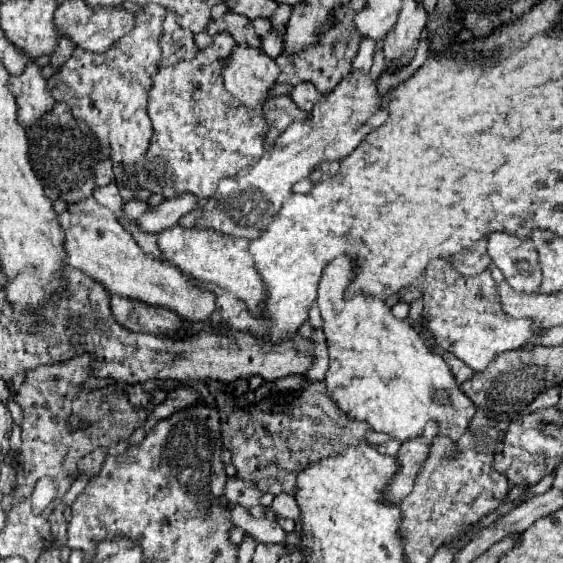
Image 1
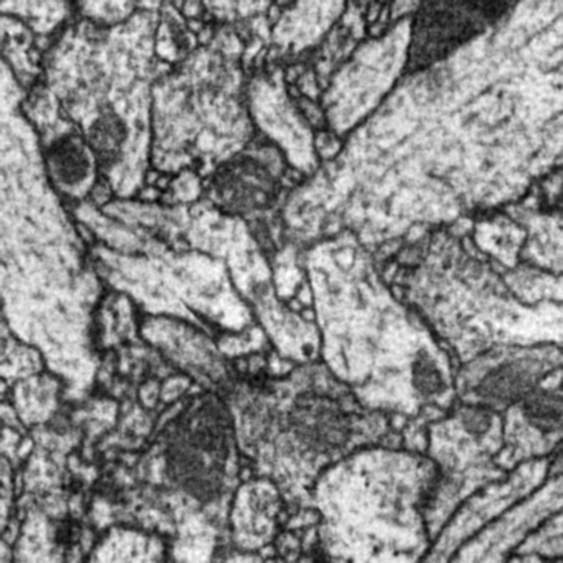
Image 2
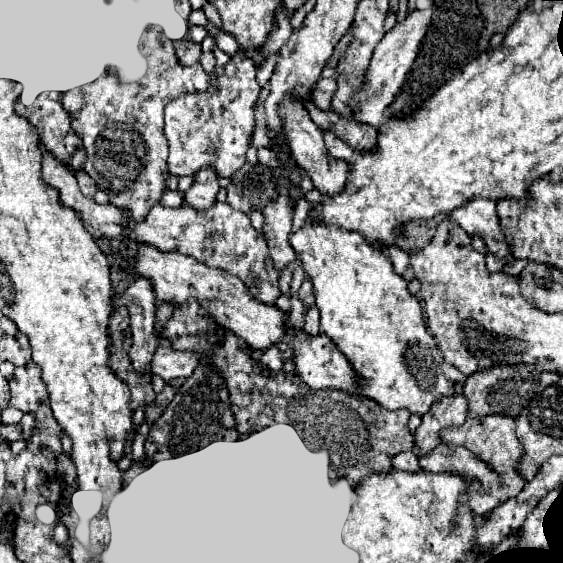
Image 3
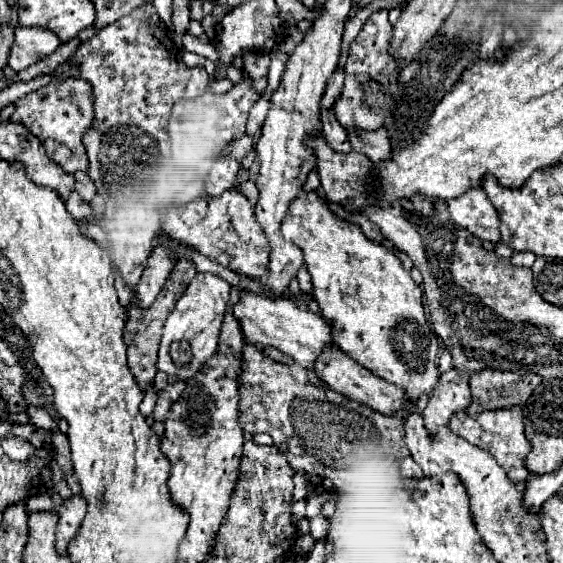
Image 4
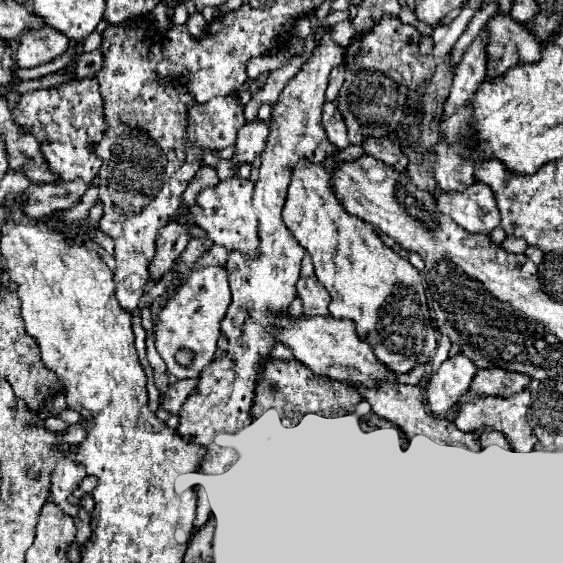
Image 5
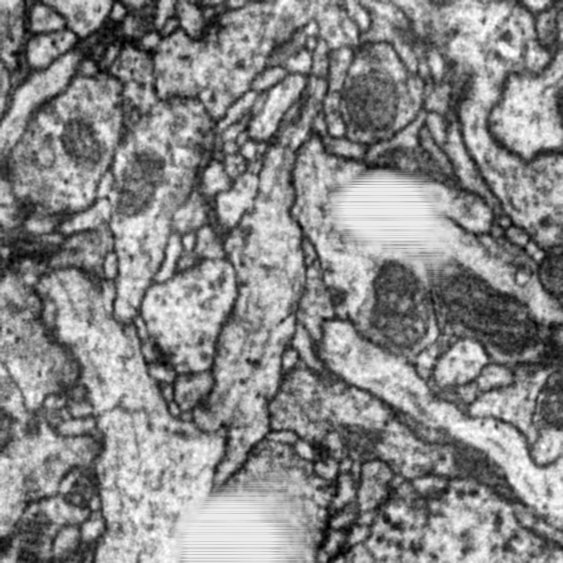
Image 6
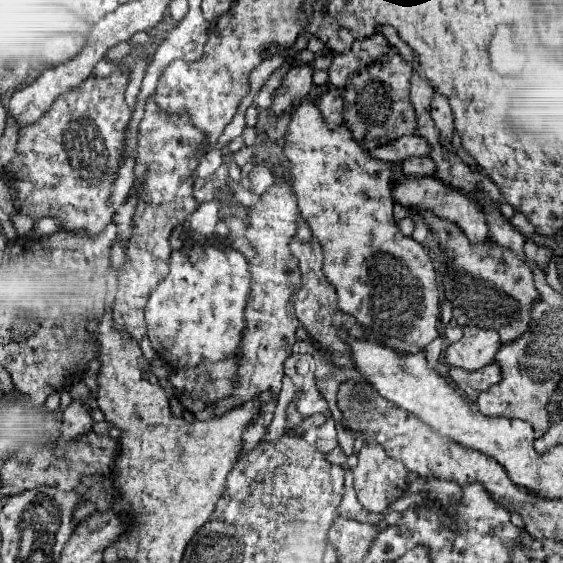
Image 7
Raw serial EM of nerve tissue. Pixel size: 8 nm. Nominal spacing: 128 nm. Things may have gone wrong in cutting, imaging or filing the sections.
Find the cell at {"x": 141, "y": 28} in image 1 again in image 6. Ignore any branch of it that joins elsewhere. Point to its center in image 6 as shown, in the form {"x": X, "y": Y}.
{"x": 173, "y": 144}

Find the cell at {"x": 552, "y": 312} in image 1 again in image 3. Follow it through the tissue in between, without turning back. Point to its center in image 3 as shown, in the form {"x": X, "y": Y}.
{"x": 548, "y": 287}

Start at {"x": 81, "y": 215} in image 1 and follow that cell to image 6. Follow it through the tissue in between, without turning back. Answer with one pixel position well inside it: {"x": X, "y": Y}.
{"x": 556, "y": 493}

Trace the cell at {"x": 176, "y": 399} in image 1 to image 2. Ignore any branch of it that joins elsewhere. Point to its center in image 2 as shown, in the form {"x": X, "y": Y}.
{"x": 173, "y": 411}

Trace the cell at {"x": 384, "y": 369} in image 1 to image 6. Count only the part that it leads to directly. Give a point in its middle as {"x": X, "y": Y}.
{"x": 386, "y": 294}

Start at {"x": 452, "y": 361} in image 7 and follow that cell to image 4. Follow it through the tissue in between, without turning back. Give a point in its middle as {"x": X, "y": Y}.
{"x": 453, "y": 392}

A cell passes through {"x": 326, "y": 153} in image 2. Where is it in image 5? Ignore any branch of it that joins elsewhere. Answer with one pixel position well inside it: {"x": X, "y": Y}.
{"x": 334, "y": 124}

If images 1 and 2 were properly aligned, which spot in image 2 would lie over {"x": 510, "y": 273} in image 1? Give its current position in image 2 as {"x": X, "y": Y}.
{"x": 503, "y": 262}

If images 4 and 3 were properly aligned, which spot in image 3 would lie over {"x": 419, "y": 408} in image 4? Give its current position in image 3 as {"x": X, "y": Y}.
{"x": 419, "y": 408}

